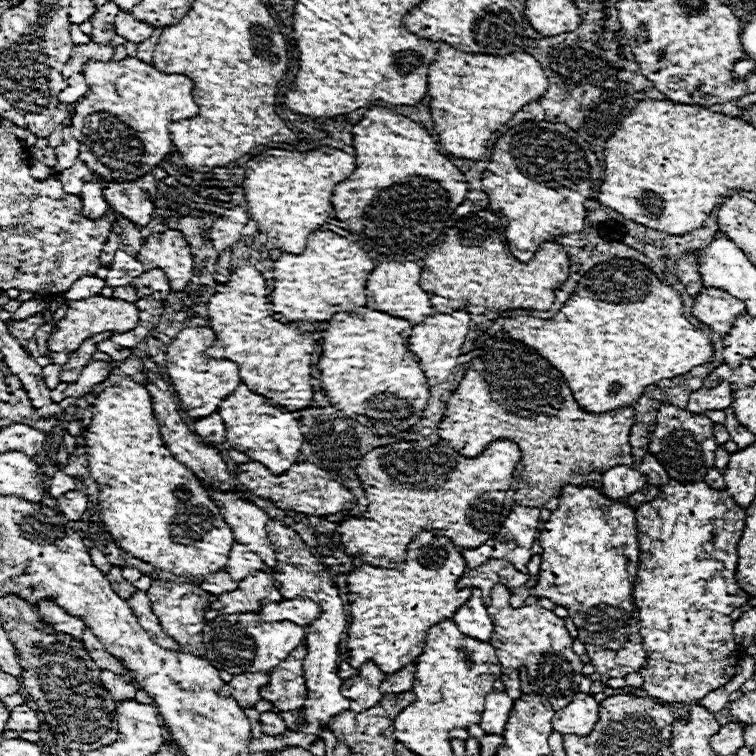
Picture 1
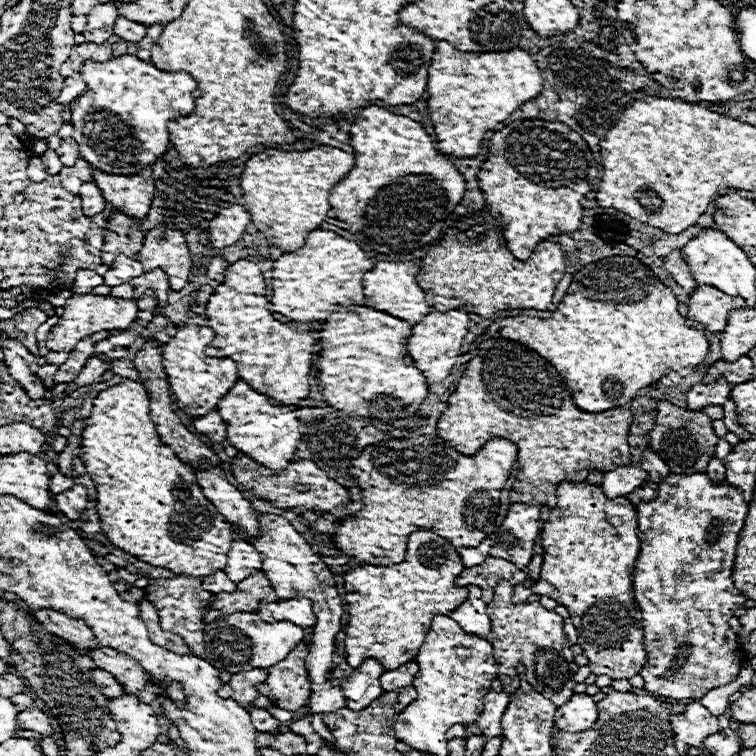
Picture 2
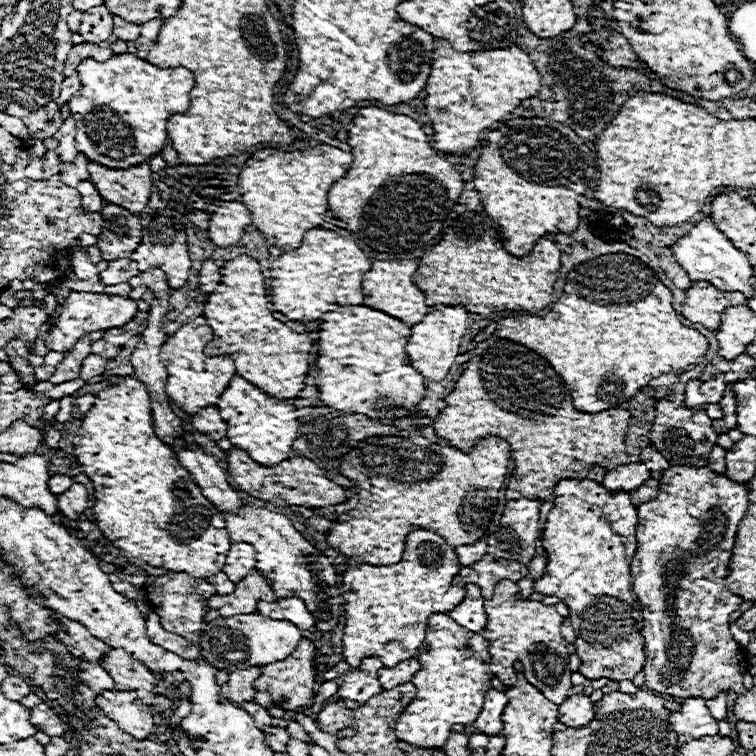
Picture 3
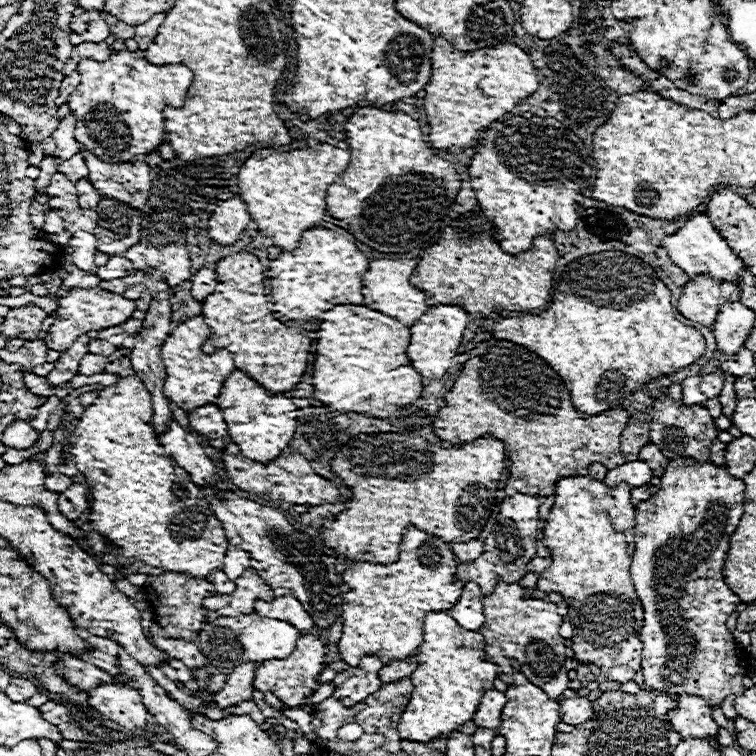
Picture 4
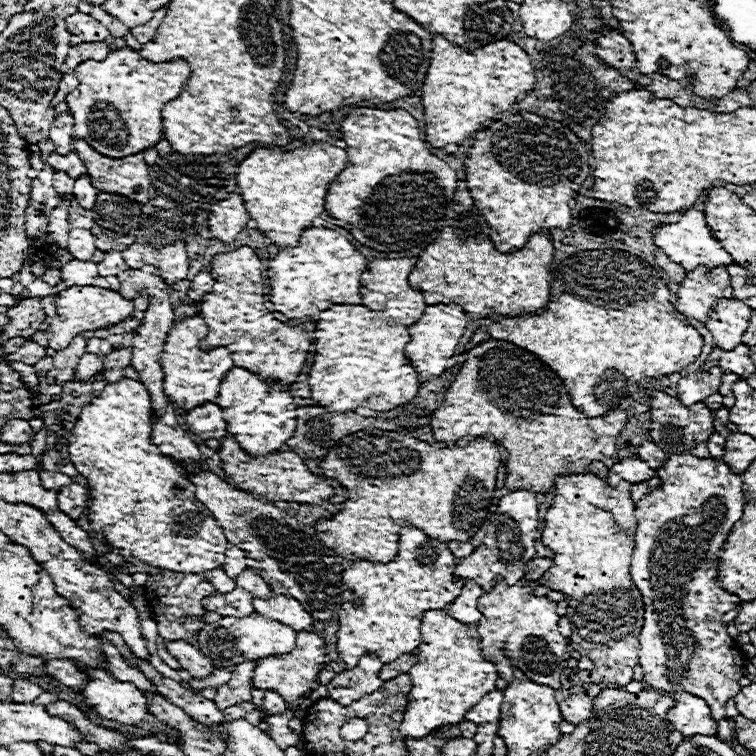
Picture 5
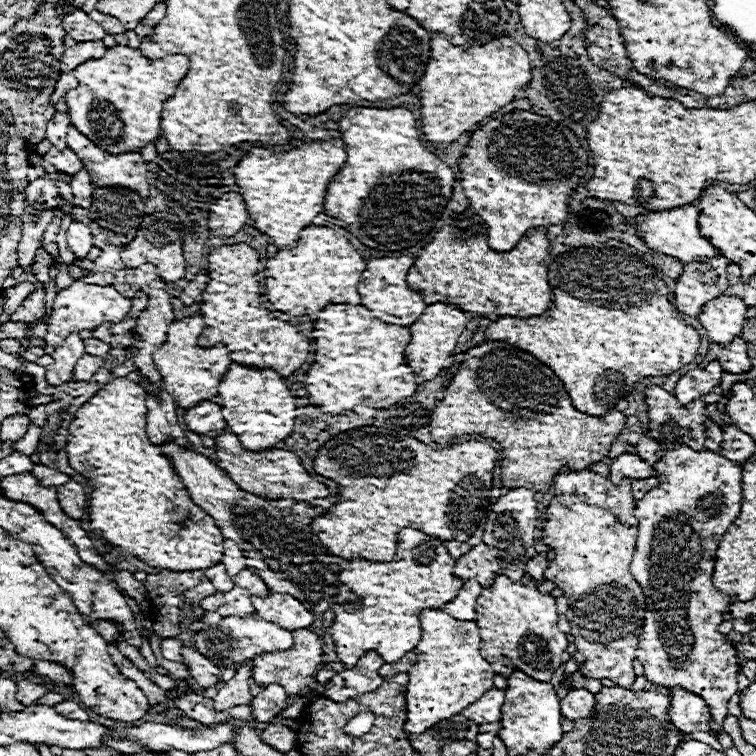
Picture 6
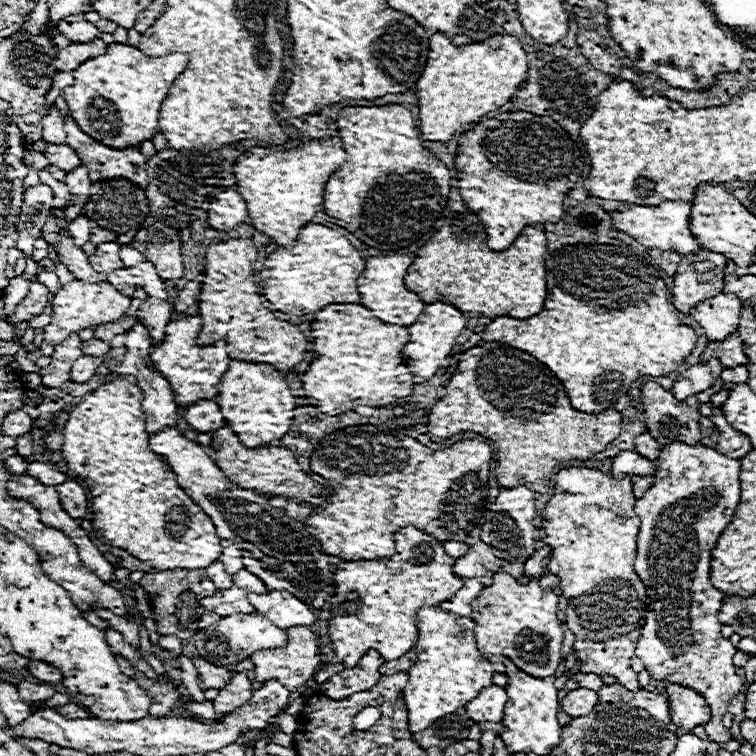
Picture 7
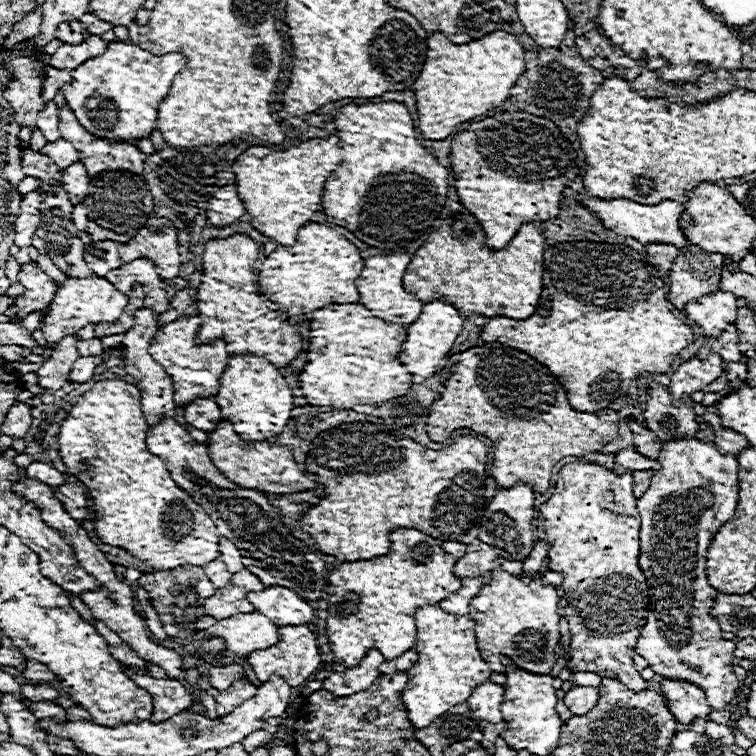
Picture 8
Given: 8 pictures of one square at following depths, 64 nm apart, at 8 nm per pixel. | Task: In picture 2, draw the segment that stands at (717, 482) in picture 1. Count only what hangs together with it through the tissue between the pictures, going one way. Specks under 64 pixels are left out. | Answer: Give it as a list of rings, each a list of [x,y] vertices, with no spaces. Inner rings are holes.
[[[716,456],[710,460],[710,464],[708,464],[708,468],[706,468],[706,472],[708,472],[708,476],[712,478],[712,482],[722,482],[726,476],[724,476],[724,464],[722,464],[722,460],[718,460]]]

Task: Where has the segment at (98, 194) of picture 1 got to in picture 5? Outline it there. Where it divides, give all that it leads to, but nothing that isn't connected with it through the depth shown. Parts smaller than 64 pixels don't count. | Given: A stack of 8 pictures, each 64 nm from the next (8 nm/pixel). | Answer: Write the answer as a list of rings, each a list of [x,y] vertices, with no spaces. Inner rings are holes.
[[[88,174],[76,178],[74,182],[74,196],[78,200],[78,204],[86,210],[90,210],[94,204],[96,204],[96,196],[98,196],[98,190],[92,186]]]

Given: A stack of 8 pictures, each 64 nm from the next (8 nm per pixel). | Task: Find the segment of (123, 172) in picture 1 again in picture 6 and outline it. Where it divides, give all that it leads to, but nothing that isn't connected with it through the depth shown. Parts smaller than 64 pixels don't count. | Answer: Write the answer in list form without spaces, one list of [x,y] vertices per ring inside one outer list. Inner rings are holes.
[[[130,46],[108,48],[108,52],[100,60],[86,60],[84,64],[72,70],[72,74],[78,78],[78,86],[68,90],[64,96],[72,124],[76,124],[78,132],[88,136],[96,146],[100,146],[110,154],[136,152],[160,136],[162,104],[174,94],[176,84],[186,76],[186,72],[188,72],[188,58],[184,54],[150,60]]]

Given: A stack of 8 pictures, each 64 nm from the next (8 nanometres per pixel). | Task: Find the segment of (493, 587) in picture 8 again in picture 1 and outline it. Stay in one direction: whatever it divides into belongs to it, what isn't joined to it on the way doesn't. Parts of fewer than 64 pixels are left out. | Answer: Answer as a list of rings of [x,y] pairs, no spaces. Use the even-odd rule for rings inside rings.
[[[496,584],[496,588],[492,588],[492,602],[488,606],[488,614],[492,616],[496,628],[492,632],[490,644],[496,648],[496,656],[504,668],[518,670],[520,666],[524,666],[528,682],[536,686],[532,690],[540,692],[540,696],[544,696],[544,700],[548,700],[558,712],[568,706],[578,692],[578,684],[584,678],[584,664],[580,656],[572,652],[572,638],[562,618],[540,606],[512,608],[510,594],[512,592],[504,584]]]

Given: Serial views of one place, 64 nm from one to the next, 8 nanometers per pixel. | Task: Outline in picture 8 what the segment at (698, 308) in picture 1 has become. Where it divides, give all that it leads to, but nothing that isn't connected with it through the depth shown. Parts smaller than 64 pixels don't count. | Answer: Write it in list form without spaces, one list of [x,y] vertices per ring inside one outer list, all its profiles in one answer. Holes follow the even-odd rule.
[[[680,248],[680,256],[670,270],[670,294],[668,300],[684,310],[684,304],[696,300],[708,292],[718,290],[720,270],[724,256],[716,252],[704,252],[702,248]]]

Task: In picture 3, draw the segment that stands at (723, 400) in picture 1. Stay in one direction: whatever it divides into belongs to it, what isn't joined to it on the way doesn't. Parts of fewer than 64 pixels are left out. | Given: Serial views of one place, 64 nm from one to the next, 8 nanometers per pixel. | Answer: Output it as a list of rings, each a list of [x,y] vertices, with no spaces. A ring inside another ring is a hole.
[[[722,374],[714,376],[712,380],[690,380],[684,392],[684,404],[688,408],[700,408],[702,404],[718,404],[724,396],[726,380]]]

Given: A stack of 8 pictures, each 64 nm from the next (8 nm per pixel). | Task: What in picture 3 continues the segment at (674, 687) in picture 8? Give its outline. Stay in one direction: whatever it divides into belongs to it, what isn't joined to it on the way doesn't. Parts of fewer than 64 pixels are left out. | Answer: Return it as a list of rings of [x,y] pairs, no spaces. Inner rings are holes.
[[[684,698],[680,706],[682,708],[678,712],[668,716],[680,744],[708,734],[718,734],[718,722],[710,716],[710,710],[702,698]]]

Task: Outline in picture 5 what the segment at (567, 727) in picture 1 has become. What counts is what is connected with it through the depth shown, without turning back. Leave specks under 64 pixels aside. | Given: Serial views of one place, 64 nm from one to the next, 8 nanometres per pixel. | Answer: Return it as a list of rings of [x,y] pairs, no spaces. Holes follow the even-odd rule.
[[[586,692],[570,694],[566,700],[560,702],[560,712],[566,722],[578,724],[592,716],[592,698]]]

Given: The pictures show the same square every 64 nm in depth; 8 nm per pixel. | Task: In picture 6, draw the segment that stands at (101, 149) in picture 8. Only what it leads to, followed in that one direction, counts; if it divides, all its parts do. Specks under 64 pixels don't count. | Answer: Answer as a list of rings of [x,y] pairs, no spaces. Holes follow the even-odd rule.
[[[74,126],[68,130],[68,148],[80,156],[94,186],[100,186],[100,188],[102,186],[124,186],[124,188],[138,192],[142,198],[148,198],[146,160],[142,158],[140,152],[124,152],[120,156],[112,156],[110,152],[102,152],[100,148],[96,148],[96,144],[92,144],[92,140],[88,140],[84,134],[80,134]]]

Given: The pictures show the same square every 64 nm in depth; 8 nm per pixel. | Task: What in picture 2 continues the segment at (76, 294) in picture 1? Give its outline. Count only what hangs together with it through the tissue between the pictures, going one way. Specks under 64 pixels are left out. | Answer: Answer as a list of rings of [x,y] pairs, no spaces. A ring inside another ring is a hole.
[[[80,268],[80,272],[76,272],[76,280],[74,280],[72,292],[74,294],[86,294],[86,292],[90,292],[92,288],[96,288],[100,284],[104,284],[104,280],[102,280],[100,274],[96,274],[96,270]]]

